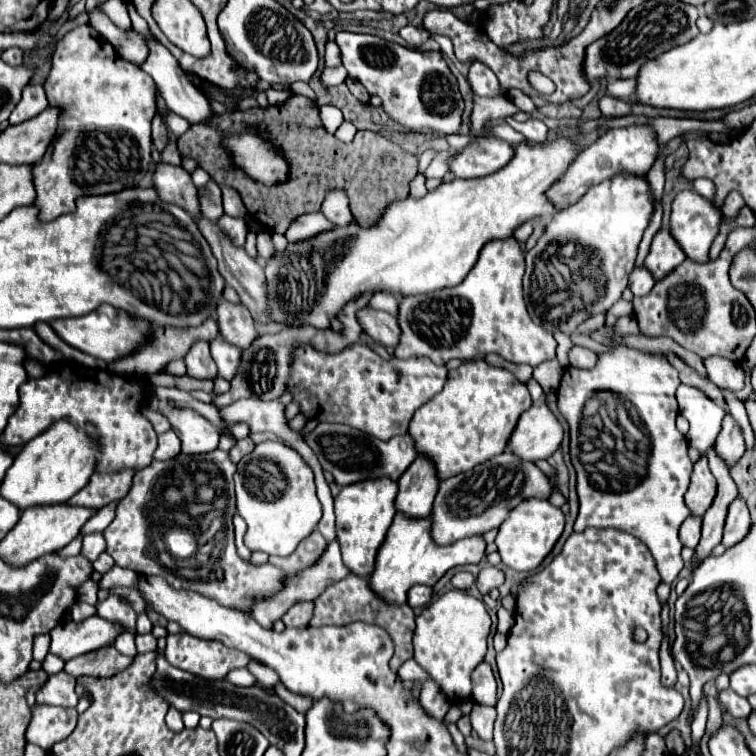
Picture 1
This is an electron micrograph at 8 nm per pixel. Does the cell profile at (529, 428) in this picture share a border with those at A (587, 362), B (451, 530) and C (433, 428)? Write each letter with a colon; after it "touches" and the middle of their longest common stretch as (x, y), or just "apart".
A: apart
B: touches (519, 456)
C: touches (516, 425)

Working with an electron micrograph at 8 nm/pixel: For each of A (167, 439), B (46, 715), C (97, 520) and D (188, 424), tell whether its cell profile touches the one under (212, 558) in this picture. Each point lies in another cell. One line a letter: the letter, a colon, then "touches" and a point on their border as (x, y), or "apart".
A: touches (167, 460)
B: apart
C: touches (113, 518)
D: touches (200, 453)

